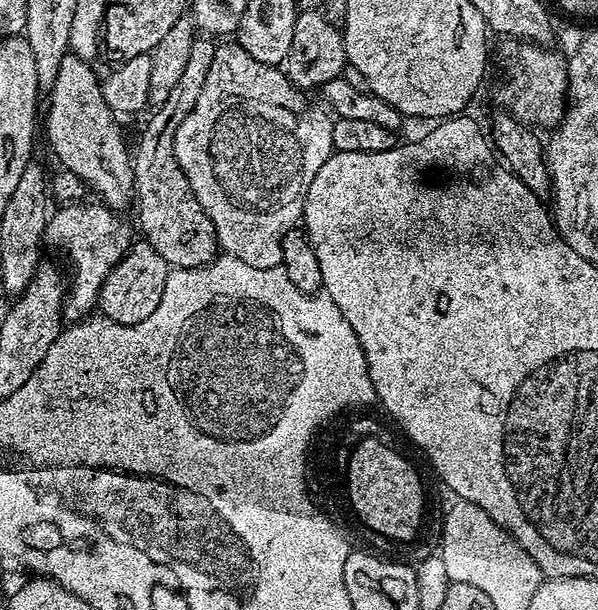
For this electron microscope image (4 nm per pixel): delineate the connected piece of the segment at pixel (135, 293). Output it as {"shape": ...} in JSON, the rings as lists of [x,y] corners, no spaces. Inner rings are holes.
{"shape":[[[133,242],[132,246],[110,269],[106,281],[102,281],[100,296],[96,302],[99,314],[118,325],[138,325],[138,321],[146,321],[154,309],[158,309],[158,301],[162,301],[162,293],[166,289],[166,277],[170,268],[162,257],[148,243]]]}

